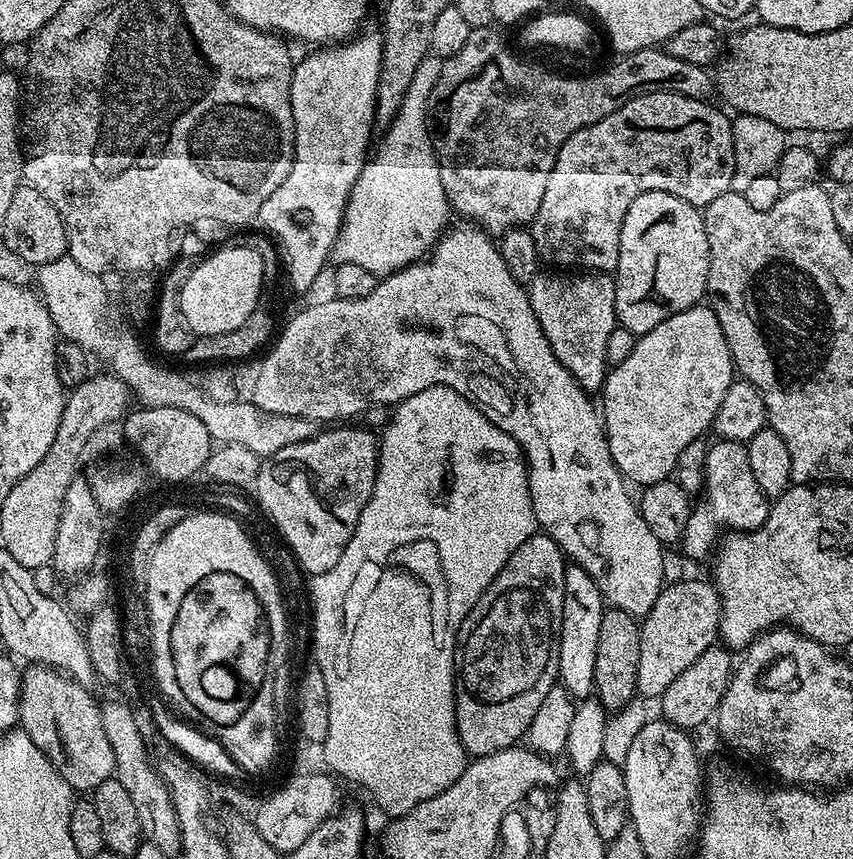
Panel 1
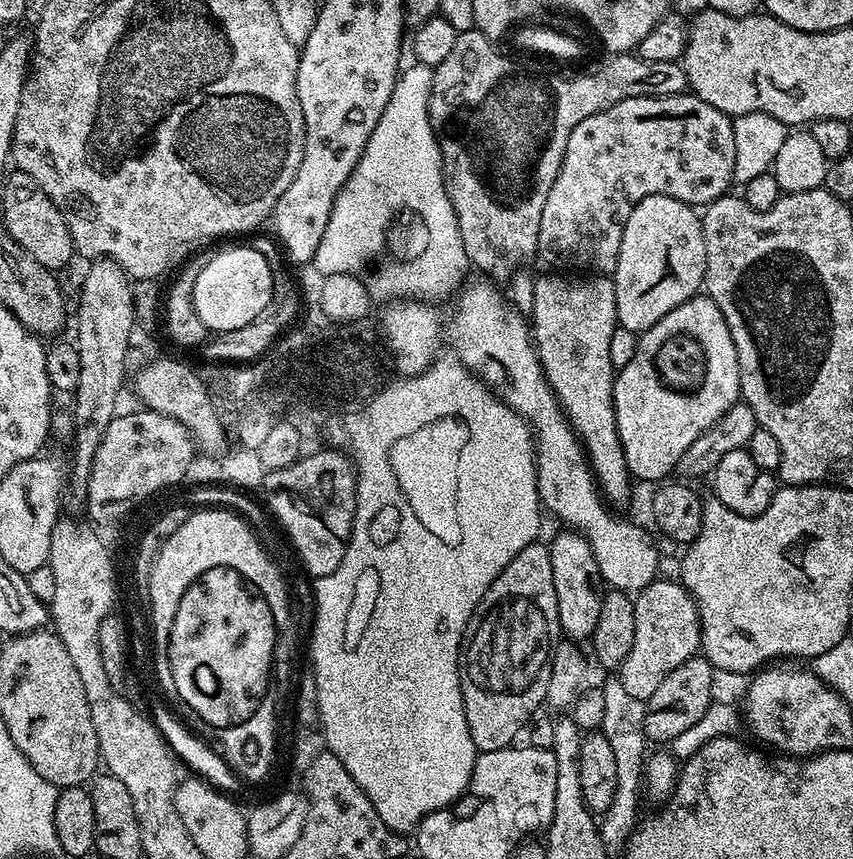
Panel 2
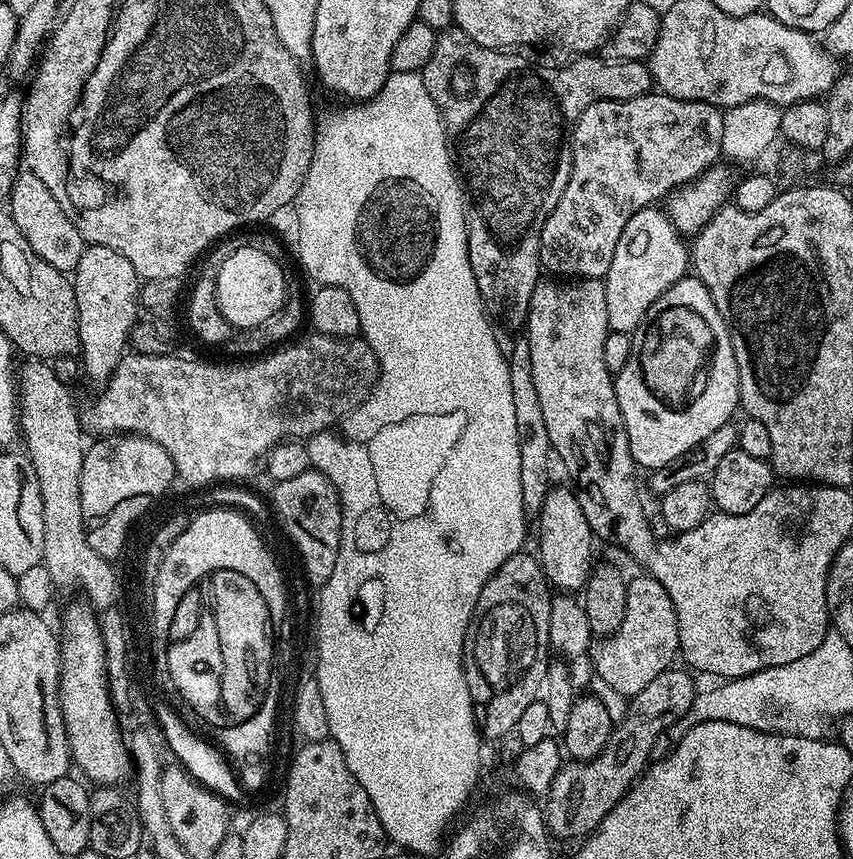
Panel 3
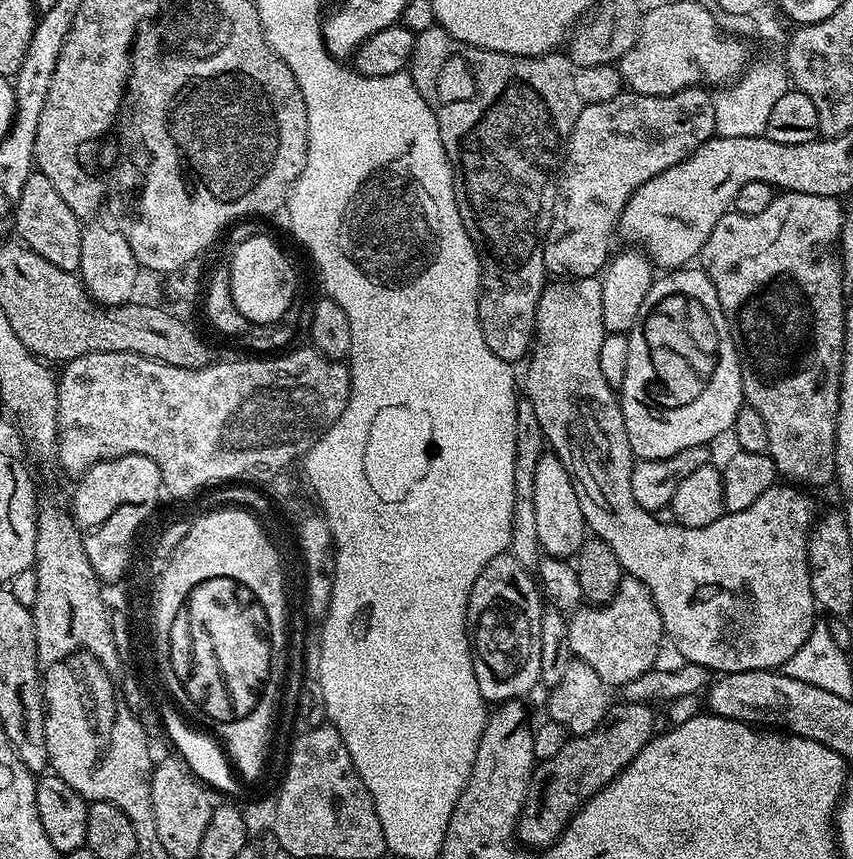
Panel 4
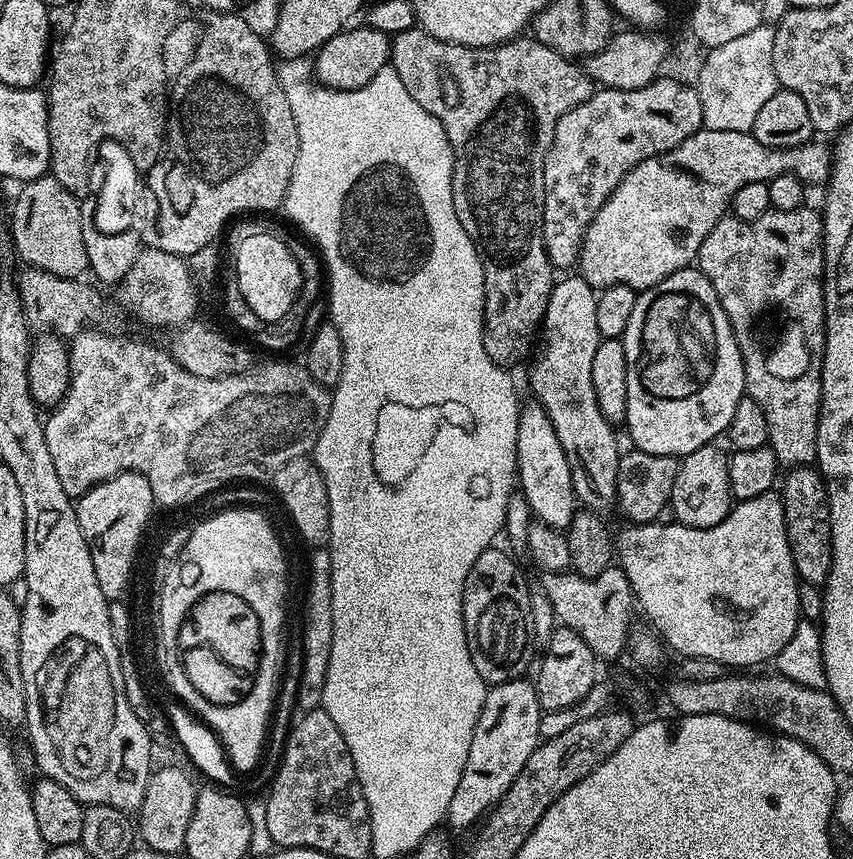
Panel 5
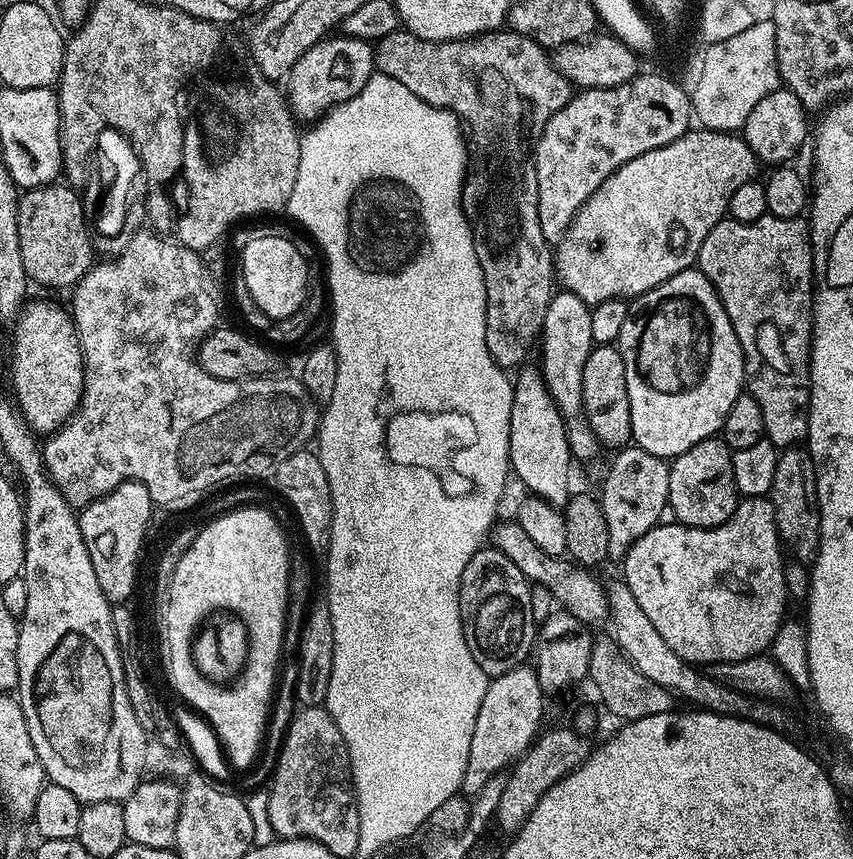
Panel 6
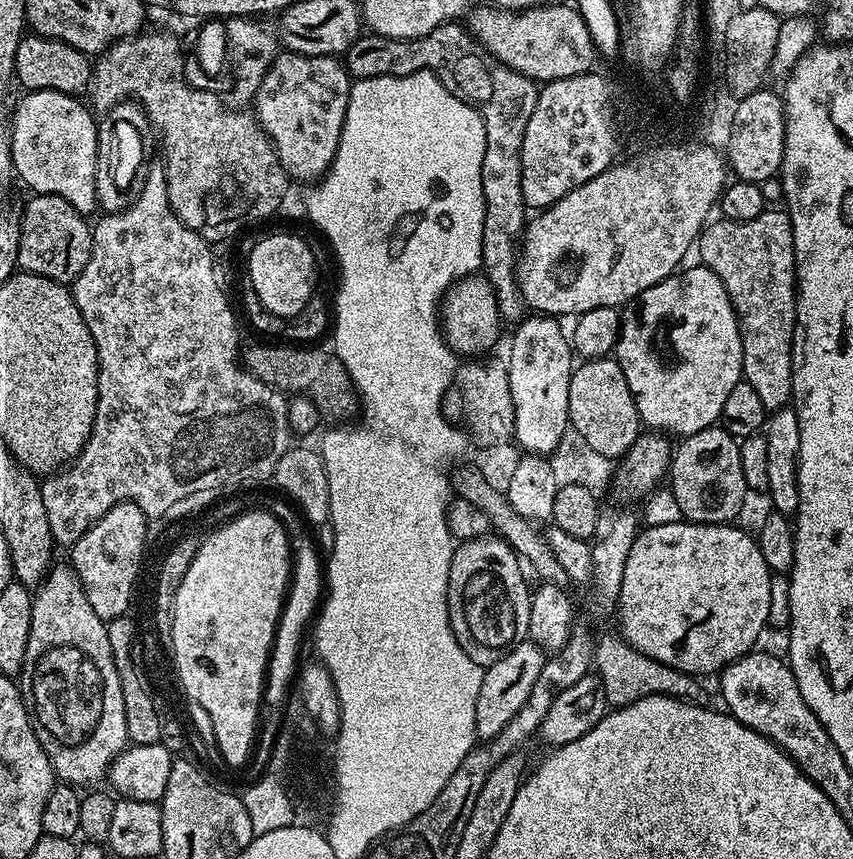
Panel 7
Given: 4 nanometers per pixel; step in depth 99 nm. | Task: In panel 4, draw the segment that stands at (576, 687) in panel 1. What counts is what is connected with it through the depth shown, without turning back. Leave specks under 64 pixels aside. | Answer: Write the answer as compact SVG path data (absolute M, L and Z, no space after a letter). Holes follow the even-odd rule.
M546 454L534 470L534 514L538 525L538 542L544 556L575 557L586 539L586 525L578 494L574 490L568 465L559 455Z

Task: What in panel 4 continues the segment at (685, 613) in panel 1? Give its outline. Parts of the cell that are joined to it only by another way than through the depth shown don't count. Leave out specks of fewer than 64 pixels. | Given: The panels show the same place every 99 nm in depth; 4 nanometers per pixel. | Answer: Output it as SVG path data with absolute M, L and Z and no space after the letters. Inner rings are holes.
M625 575L621 579L614 598L608 604L581 606L567 617L566 623L569 653L575 659L586 662L586 666L590 666L590 670L594 670L598 678L602 678L605 686L613 686L612 684L631 686L634 678L652 671L659 661L656 659L660 656L660 643L665 643L666 640L662 614L658 614L658 606L654 606L650 590L641 580L630 575Z

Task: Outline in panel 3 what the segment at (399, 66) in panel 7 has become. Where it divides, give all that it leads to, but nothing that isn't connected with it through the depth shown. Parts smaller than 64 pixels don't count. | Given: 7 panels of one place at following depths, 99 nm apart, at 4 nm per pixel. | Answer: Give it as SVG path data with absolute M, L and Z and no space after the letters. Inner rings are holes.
M455 26L439 33L434 46L434 54L430 54L430 62L426 62L422 79L426 82L426 90L430 90L430 98L438 106L440 115L444 117L444 132L448 135L450 151L466 193L466 211L468 213L468 257L470 270L474 270L474 278L478 282L480 297L484 300L485 309L506 328L514 330L525 325L528 318L530 298L534 294L534 286L542 279L542 265L540 263L540 235L542 226L547 222L548 215L558 206L558 198L562 198L562 190L566 190L566 182L570 178L572 169L572 131L582 118L582 114L594 102L603 100L629 100L639 96L649 95L653 91L652 71L648 69L644 60L609 60L596 54L584 54L579 58L572 58L565 68L544 68L539 72L528 60L523 60L520 54L513 54L508 50L497 50L478 46L462 29Z

